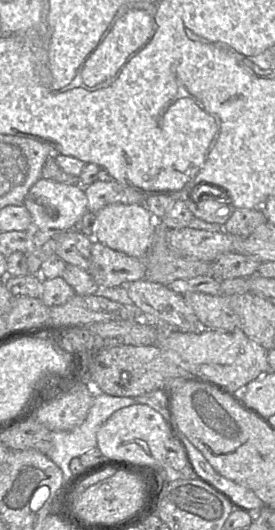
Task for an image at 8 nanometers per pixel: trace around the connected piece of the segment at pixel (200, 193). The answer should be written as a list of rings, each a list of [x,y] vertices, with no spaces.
[[[198,185],[191,191],[193,199],[188,196],[184,197],[183,200],[195,217],[209,223],[225,225],[236,207],[231,203],[224,190],[219,188],[209,189],[208,187],[212,186]]]

